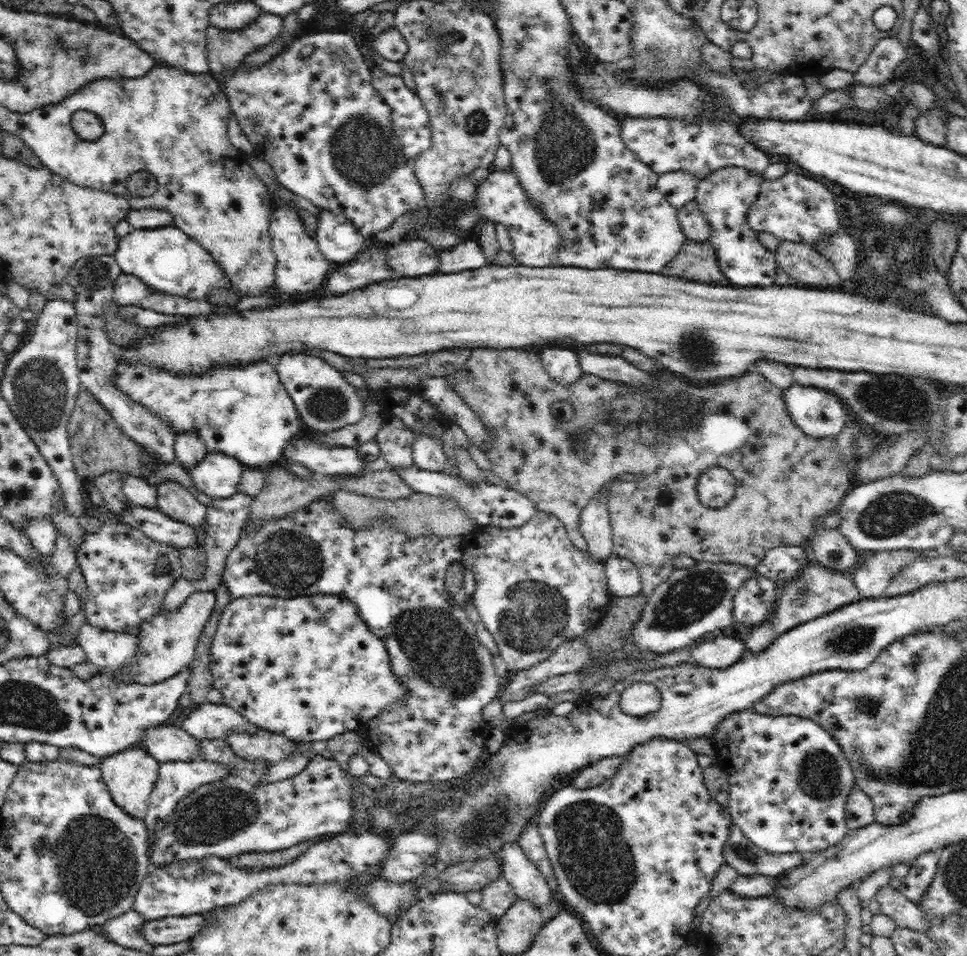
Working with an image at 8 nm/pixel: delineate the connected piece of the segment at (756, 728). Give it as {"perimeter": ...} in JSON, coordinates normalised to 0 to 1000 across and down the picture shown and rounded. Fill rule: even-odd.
{"perimeter":[[[767,743],[765,746],[757,747],[749,751],[734,768],[738,772],[738,781],[740,781],[741,800],[752,806],[754,811],[753,818],[754,828],[754,850],[756,851],[757,861],[769,871],[782,885],[789,887],[797,892],[816,892],[827,891],[829,893],[840,893],[846,890],[854,889],[856,886],[869,883],[875,873],[875,837],[880,826],[884,822],[883,809],[879,804],[879,796],[875,794],[873,787],[869,783],[868,777],[860,772],[852,760],[847,759],[836,751],[812,748],[800,750],[796,748],[783,747],[779,743]]]}

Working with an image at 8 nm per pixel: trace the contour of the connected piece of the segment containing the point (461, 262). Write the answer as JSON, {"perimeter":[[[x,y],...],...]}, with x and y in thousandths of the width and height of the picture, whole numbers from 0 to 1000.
{"perimeter":[[[484,251],[472,255],[465,262],[455,262],[454,286],[467,287],[484,282],[494,282],[504,277],[494,251]]]}

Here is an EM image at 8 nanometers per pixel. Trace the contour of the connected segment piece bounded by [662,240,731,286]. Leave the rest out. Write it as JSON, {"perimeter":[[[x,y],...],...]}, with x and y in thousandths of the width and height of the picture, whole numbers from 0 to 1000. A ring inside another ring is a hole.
{"perimeter":[[[710,251],[702,266],[685,282],[687,289],[701,289],[707,293],[756,299],[745,281],[738,258],[734,254]]]}

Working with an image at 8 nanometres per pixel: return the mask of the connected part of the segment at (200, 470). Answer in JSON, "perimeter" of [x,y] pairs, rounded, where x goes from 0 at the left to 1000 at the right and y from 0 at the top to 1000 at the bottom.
{"perimeter":[[[213,474],[211,481],[196,488],[202,509],[223,523],[238,521],[247,515],[253,486],[234,474]]]}

